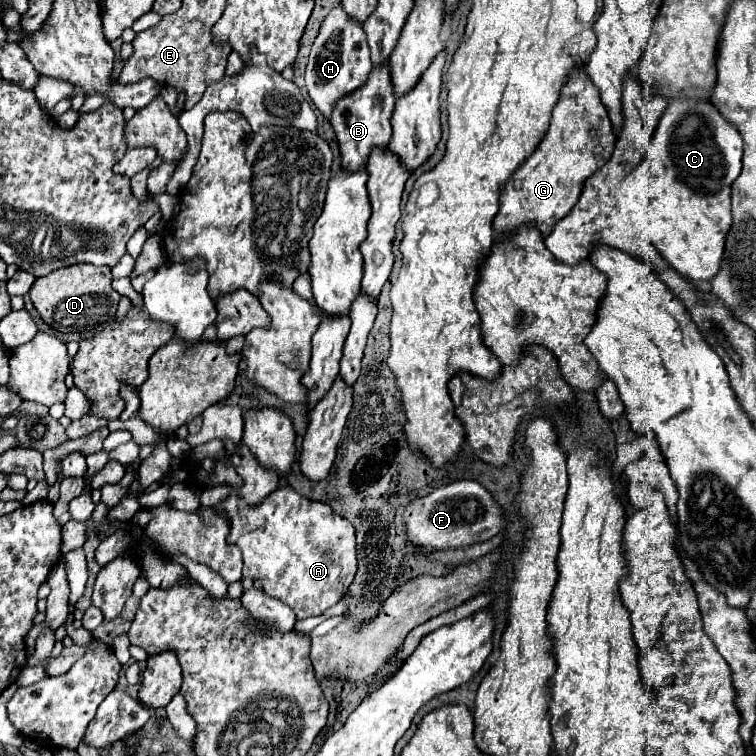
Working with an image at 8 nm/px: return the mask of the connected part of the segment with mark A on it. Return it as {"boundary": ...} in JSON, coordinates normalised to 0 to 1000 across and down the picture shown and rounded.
{"boundary":[[[369,644],[343,668],[327,668],[313,652],[306,652],[300,663],[292,663],[282,673],[290,673],[306,684],[306,705],[300,708],[300,716],[313,721],[321,731],[321,761],[343,766],[348,771],[348,782],[382,800],[393,819],[425,813],[451,795],[472,755],[470,700],[459,687],[443,681],[435,668],[409,663],[382,644]]]}

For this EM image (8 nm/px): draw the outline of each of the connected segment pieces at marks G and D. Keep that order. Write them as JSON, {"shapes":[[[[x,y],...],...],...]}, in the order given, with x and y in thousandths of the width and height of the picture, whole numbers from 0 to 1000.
{"shapes":[[[[766,89],[745,115],[721,184],[668,245],[663,276],[652,290],[660,316],[668,316],[689,298],[708,298],[718,311],[726,311],[734,295],[763,269],[771,242],[808,210],[813,184],[792,118],[779,107],[774,89]]],[[[94,351],[49,369],[38,385],[54,422],[81,440],[118,438],[152,422],[160,390],[147,380],[147,356],[126,351]]]]}

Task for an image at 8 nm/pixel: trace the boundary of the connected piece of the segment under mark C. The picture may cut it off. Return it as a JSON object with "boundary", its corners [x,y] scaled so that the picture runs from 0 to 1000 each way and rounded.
{"boundary":[[[917,128],[885,134],[851,213],[824,237],[824,245],[816,250],[821,292],[829,298],[835,295],[835,308],[845,316],[861,319],[874,340],[901,364],[914,372],[940,372],[954,356],[959,311],[967,303],[967,245],[980,229],[980,205],[983,184],[978,173],[959,160],[938,134],[925,134]]]}

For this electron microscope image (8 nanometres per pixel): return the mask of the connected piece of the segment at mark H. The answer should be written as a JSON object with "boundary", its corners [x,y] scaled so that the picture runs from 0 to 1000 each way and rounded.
{"boundary":[[[448,9],[438,12],[433,25],[425,30],[422,46],[414,57],[406,94],[403,94],[403,115],[409,123],[411,136],[425,147],[430,157],[438,155],[440,139],[451,131],[464,126],[470,118],[480,115],[488,97],[491,97],[491,78],[485,65],[485,52],[475,30],[459,22],[459,17]]]}

